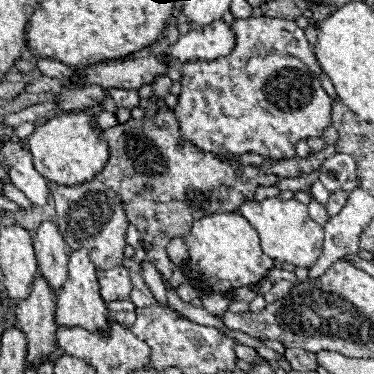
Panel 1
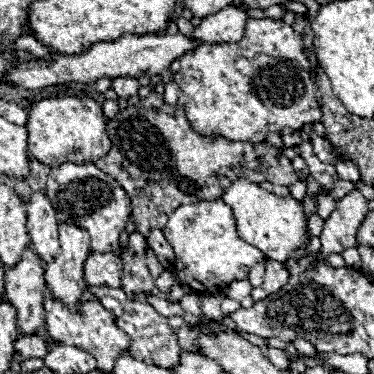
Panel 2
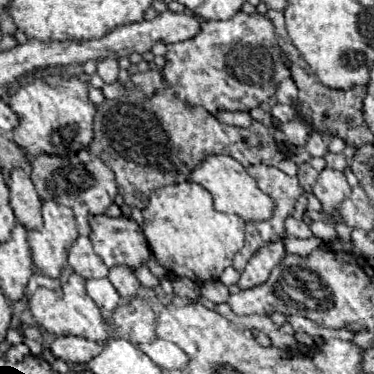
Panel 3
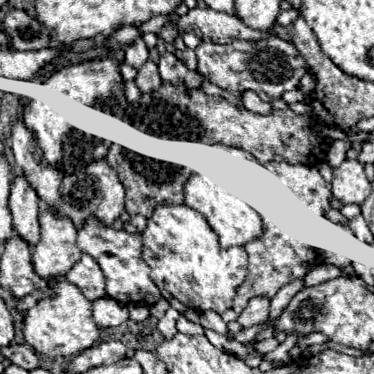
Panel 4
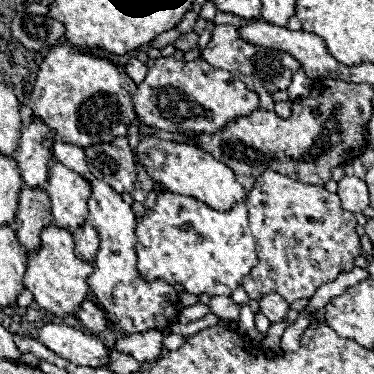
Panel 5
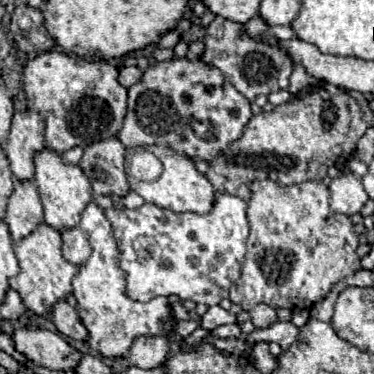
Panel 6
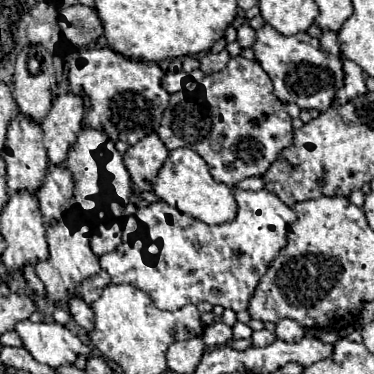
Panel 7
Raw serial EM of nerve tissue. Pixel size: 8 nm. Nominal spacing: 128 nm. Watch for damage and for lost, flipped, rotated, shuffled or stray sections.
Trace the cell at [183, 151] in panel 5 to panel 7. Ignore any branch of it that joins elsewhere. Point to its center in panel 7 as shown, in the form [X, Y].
[185, 181]

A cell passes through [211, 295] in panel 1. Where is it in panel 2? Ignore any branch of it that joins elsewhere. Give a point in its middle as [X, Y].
[212, 306]

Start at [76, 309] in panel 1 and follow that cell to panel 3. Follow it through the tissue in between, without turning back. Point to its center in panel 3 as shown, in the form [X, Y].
[50, 247]

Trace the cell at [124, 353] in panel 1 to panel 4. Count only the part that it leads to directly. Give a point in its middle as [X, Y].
[59, 325]

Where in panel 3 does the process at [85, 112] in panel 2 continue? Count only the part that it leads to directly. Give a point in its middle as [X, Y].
[56, 118]

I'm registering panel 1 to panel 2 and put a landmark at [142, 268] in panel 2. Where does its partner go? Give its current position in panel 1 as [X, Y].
[152, 276]

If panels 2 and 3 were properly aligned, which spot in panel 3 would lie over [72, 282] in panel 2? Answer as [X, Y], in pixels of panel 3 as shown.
[57, 273]

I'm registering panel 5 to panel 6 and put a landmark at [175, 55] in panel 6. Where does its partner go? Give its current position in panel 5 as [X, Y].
[189, 48]

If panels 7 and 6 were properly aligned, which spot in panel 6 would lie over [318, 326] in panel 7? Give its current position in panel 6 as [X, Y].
[293, 311]

